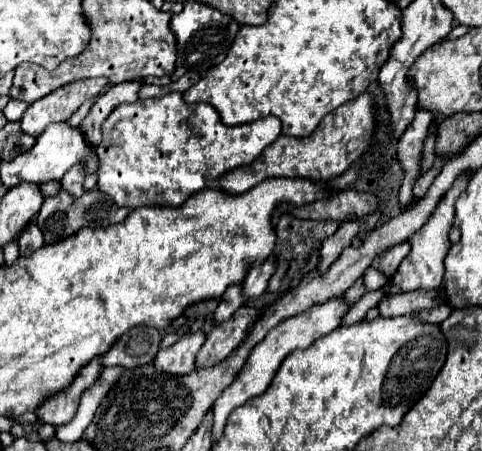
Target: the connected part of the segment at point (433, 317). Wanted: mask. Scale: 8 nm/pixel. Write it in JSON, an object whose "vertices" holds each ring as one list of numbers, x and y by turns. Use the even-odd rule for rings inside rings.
{"vertices":[[442,303,440,307,430,309,430,311,418,311,418,315,420,315,424,321,428,321,428,323,436,323,436,325,440,325,452,311,454,311,452,307,448,307,446,303]]}

